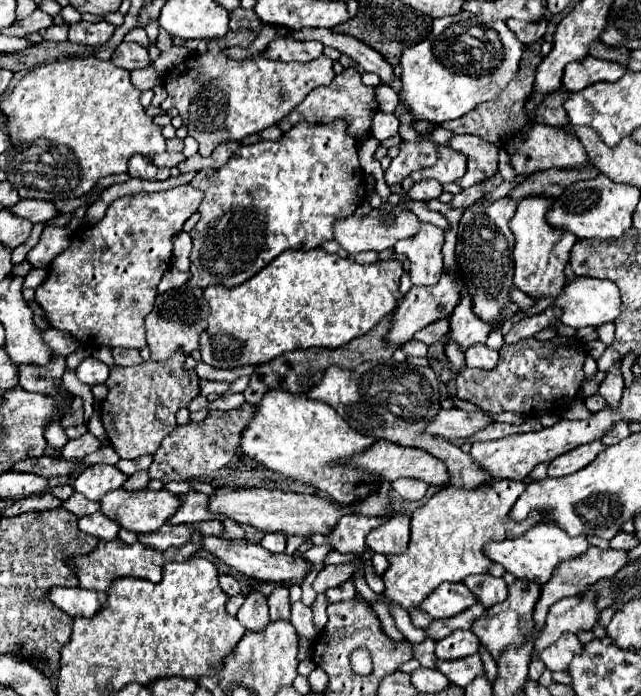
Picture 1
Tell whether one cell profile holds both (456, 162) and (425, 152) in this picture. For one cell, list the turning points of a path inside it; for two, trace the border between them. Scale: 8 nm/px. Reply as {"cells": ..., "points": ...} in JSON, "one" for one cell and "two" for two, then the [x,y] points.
{"cells":"two","points":[[410,178],[410,176],[414,172],[420,171],[421,169],[432,167],[436,163],[436,160],[438,159],[436,150],[437,145]]}

